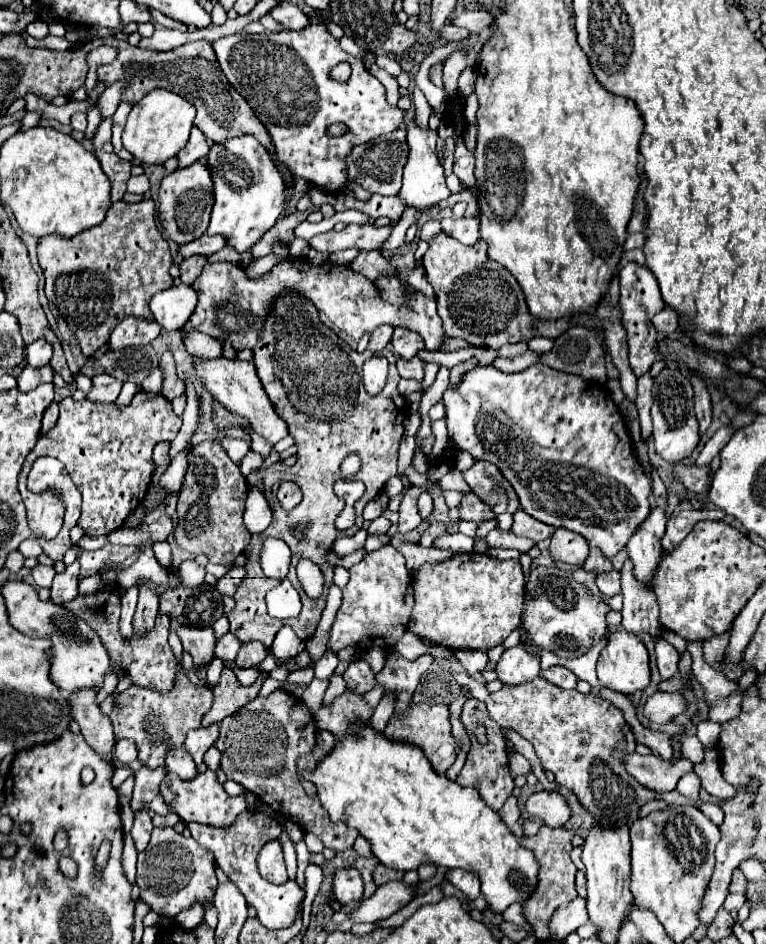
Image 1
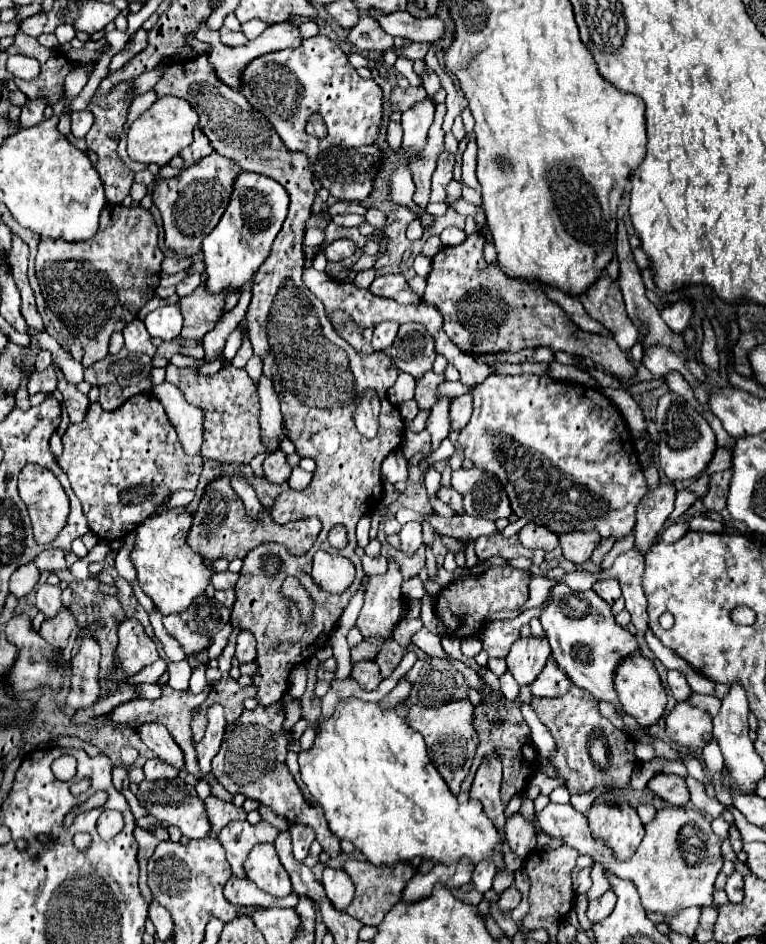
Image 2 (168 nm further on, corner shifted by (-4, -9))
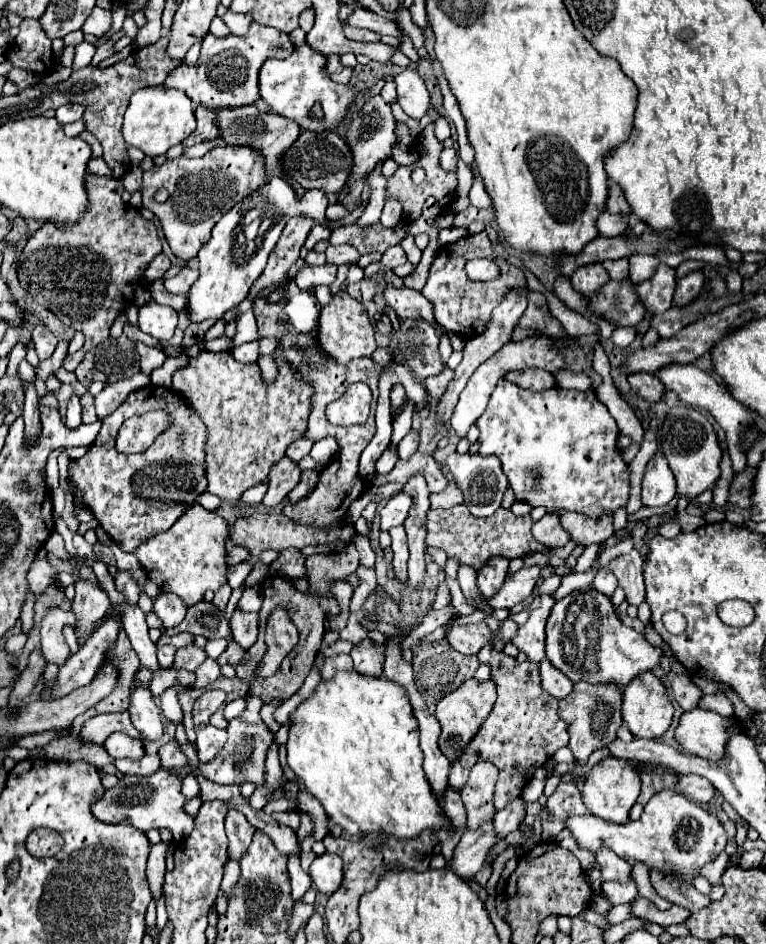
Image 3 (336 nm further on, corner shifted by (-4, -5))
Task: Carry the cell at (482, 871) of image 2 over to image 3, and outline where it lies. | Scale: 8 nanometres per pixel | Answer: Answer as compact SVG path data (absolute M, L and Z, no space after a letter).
M515 797L511 799L501 811L497 811L495 815L495 831L499 835L499 839L505 839L507 833L519 829L519 823L525 817L525 801L523 797Z

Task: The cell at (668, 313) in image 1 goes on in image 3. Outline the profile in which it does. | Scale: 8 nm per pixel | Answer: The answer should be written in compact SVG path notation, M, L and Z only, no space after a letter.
M691 271L691 273L687 273L685 277L681 277L677 281L677 291L675 291L675 297L673 297L673 305L675 307L687 305L691 299L695 299L701 293L703 285L705 285L703 271Z

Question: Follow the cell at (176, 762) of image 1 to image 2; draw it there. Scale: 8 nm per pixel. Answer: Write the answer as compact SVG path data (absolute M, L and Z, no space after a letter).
M143 723L139 727L139 733L141 733L141 741L151 751L155 751L161 761L169 763L179 773L185 769L185 755L165 727L161 727L159 723Z

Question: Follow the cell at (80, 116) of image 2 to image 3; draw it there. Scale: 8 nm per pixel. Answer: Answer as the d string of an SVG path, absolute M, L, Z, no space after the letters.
M63 105L63 107L59 107L57 109L57 121L61 123L61 125L65 125L65 123L73 123L73 121L77 121L77 119L81 119L83 117L83 111L85 111L85 107L81 107L81 105Z

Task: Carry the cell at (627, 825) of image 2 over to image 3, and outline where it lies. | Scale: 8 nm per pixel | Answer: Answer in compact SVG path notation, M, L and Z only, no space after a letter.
M605 757L601 759L593 771L587 775L587 781L581 787L583 803L587 809L611 823L627 823L629 821L629 809L639 797L641 791L641 777L639 777L639 763L633 759L619 759L619 757Z

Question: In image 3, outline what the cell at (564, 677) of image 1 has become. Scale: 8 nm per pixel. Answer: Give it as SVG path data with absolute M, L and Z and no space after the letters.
M543 659L539 663L539 669L541 669L541 685L553 697L563 699L565 695L569 695L573 691L573 681L569 677L561 675L561 671L557 671L557 667L553 667L547 659Z

